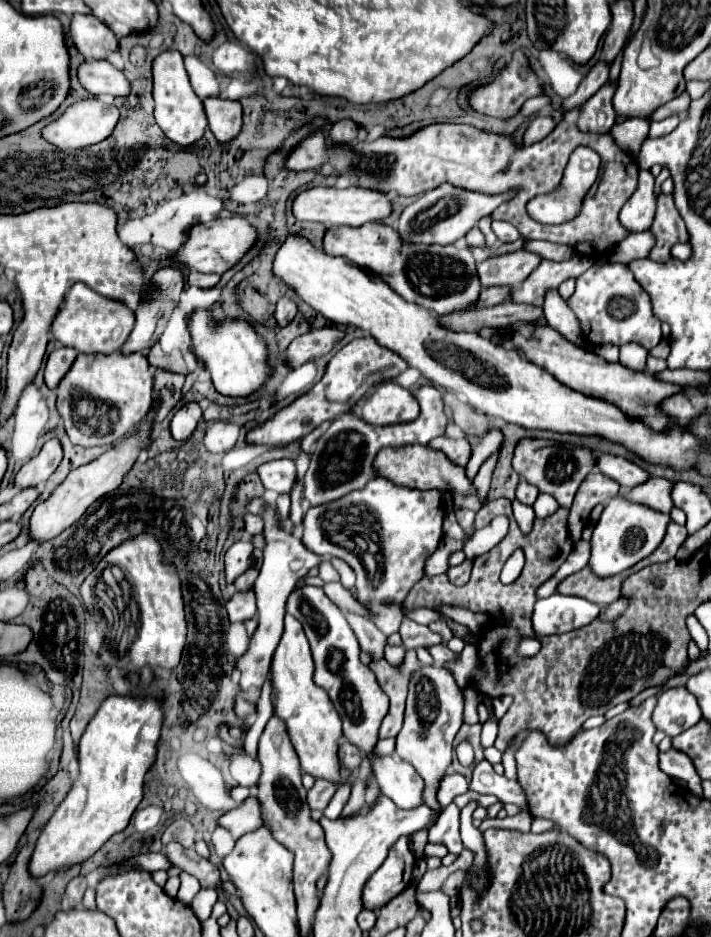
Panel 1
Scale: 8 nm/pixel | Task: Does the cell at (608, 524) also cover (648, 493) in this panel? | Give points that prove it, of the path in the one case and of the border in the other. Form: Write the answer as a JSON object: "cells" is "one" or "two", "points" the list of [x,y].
{"cells":"two","points":[[619,494],[629,502],[643,504],[643,506],[657,510],[657,512],[670,515]]}

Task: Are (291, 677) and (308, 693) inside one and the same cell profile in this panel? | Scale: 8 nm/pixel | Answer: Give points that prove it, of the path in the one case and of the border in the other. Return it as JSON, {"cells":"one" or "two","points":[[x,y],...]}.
{"cells":"one","points":[[295,690]]}

